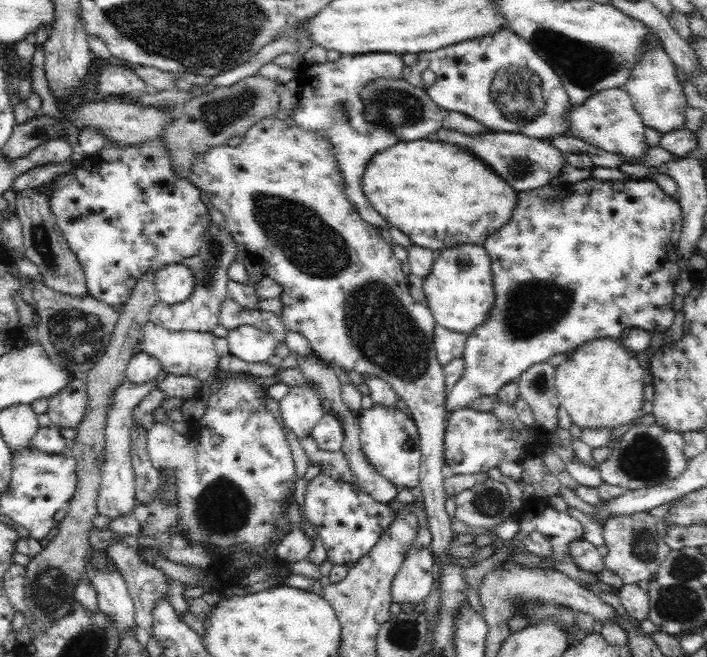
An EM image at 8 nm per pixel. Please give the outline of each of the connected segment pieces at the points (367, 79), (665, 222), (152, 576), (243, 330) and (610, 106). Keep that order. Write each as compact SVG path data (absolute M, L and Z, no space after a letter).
M370 52L370 54L344 54L339 60L309 64L305 62L298 70L295 81L299 86L299 101L293 114L295 123L304 131L320 131L332 139L332 151L342 169L347 187L348 199L356 209L357 218L370 223L374 230L382 227L388 230L388 222L370 203L363 190L364 172L374 154L401 142L396 130L378 121L366 119L366 107L360 99L360 90L368 84L385 78L400 80L404 76L405 64L402 55L394 52Z
M591 176L574 183L561 183L549 186L548 188L536 188L530 191L519 192L518 206L510 218L508 224L504 224L496 234L492 233L482 244L487 252L491 268L491 292L493 292L492 306L488 309L484 320L472 329L467 335L461 359L464 363L463 371L456 384L452 386L450 392L446 393L444 408L447 416L464 411L465 408L472 409L472 406L482 396L494 396L498 390L510 381L516 380L522 371L530 366L546 362L547 358L554 354L563 354L573 348L599 338L622 338L622 334L627 329L639 328L650 334L664 333L674 322L674 286L676 286L675 276L678 274L677 266L677 246L683 230L682 211L677 198L672 198L659 188L659 185L652 178L623 180L602 180Z
M114 538L105 548L107 555L115 563L121 577L126 583L128 592L132 597L135 606L135 623L136 625L150 628L153 626L154 608L161 601L166 601L168 598L168 588L170 588L170 576L160 569L148 564L140 562L137 551L130 547L125 538Z
M252 325L230 329L226 339L231 354L244 362L267 362L279 343L271 333L263 332Z
M605 88L592 93L578 104L571 102L563 112L563 122L568 136L604 152L616 153L628 164L636 164L637 158L648 148L644 139L644 123L624 88Z

